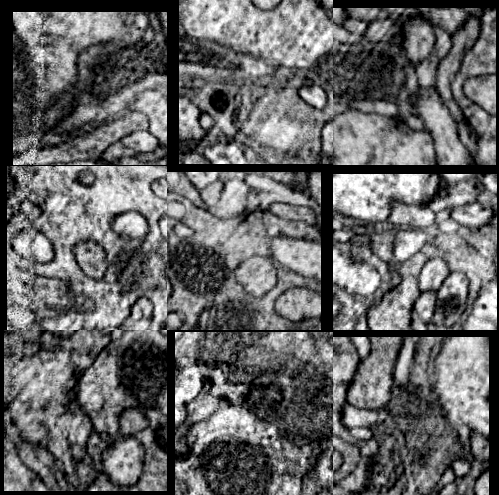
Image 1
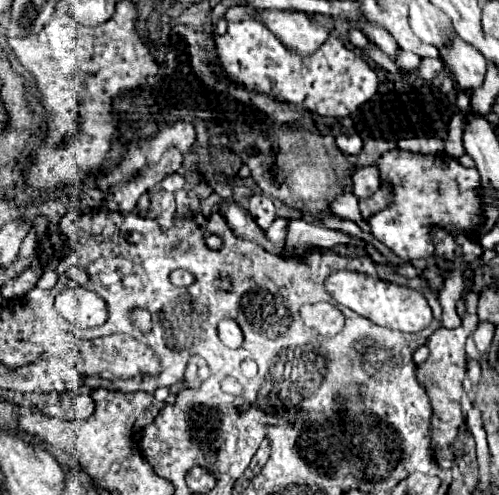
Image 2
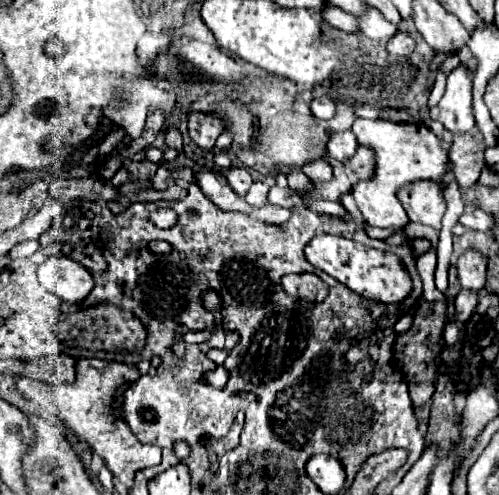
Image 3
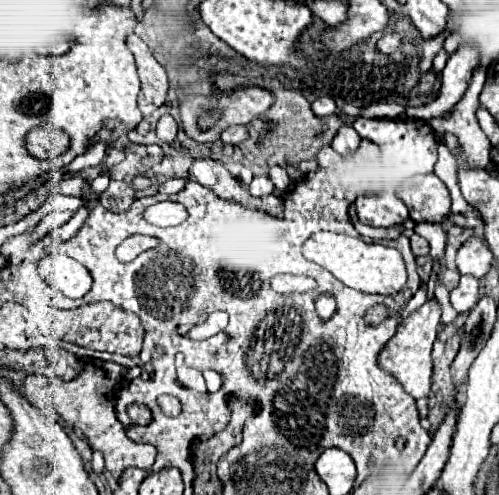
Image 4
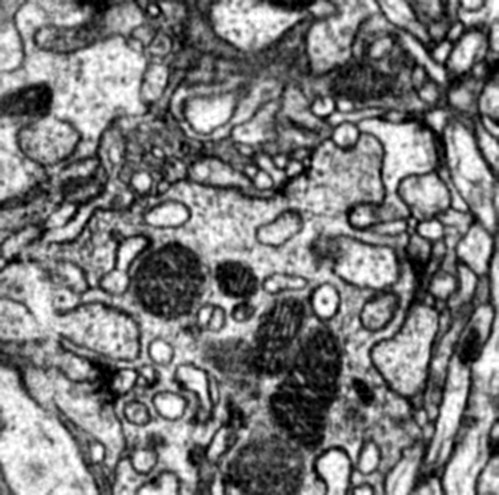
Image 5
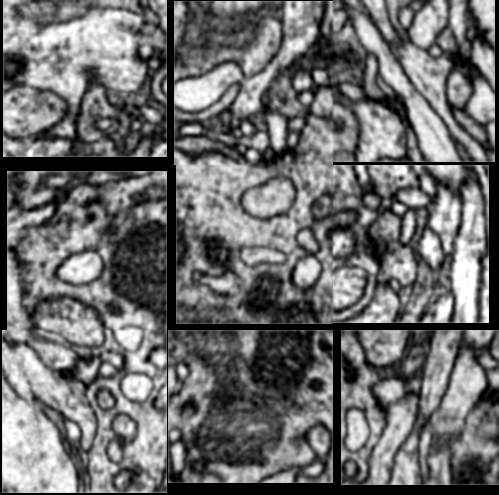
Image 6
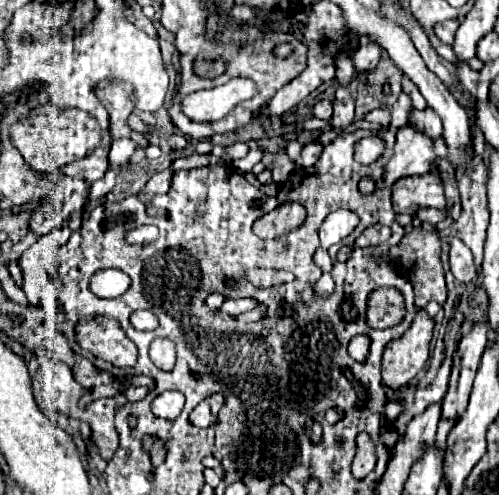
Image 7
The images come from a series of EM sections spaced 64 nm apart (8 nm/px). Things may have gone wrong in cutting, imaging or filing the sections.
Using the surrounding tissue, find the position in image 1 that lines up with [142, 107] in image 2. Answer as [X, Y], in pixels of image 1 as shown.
[113, 66]

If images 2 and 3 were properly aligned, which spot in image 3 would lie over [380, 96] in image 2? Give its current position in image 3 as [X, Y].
[357, 67]

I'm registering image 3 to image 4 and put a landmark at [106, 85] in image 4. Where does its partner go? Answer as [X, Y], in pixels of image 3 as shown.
[111, 87]

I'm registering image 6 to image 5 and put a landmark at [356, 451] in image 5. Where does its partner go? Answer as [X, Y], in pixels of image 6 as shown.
[347, 425]

